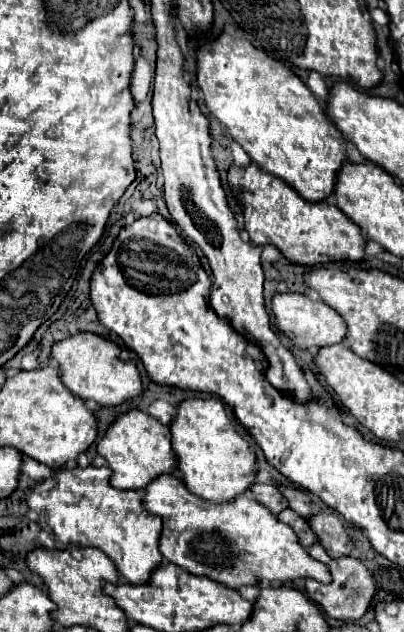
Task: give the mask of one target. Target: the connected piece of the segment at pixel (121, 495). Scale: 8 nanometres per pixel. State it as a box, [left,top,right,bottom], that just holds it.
[37,466,163,584]

